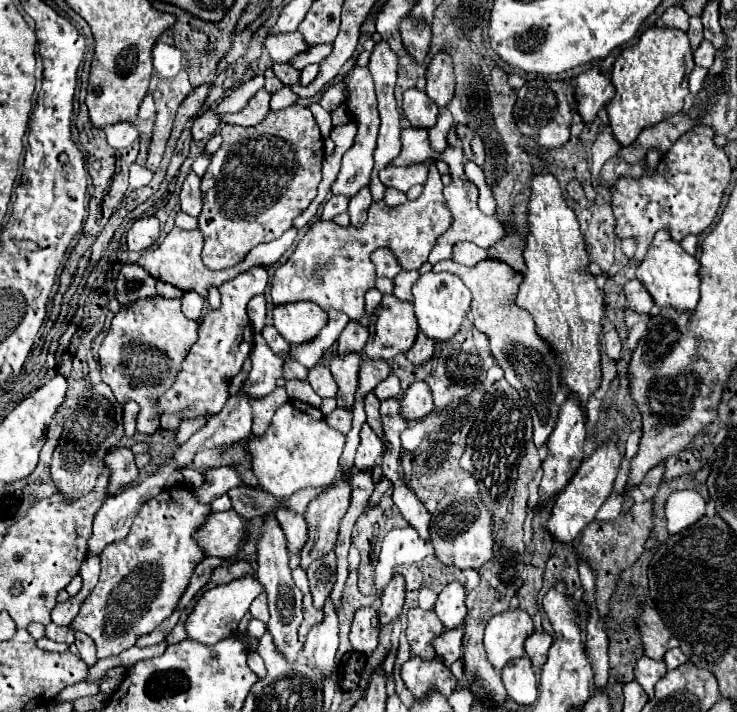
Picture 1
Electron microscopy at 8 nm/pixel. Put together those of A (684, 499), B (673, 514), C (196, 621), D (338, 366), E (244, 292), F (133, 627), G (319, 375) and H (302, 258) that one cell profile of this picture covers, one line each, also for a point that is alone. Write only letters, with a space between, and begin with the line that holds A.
A B
C
D
E
F
G
H

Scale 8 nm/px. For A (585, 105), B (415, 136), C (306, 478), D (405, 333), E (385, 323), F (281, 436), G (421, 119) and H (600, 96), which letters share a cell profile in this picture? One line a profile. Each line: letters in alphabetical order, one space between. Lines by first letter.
A H
B
C F
D E
G

